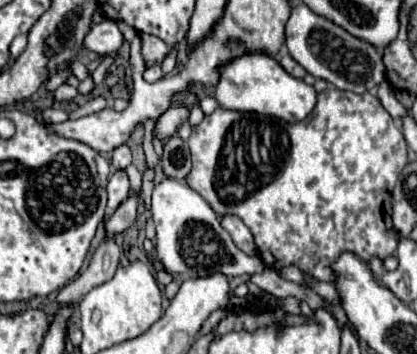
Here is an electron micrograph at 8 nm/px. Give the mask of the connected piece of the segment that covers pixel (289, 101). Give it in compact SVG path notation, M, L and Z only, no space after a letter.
M247 54L241 56L227 66L221 68L221 80L215 88L215 98L227 110L239 112L257 112L263 116L283 118L285 122L301 122L305 120L317 104L317 92L313 86L303 80L293 78L283 70L279 62L275 62L267 54Z

